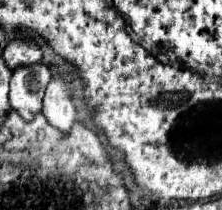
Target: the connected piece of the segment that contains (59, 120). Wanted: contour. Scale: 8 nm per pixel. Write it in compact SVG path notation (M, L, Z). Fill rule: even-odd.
M53 77L43 99L43 115L45 119L57 127L65 137L69 135L75 123L75 105L69 97L69 89L61 77Z

